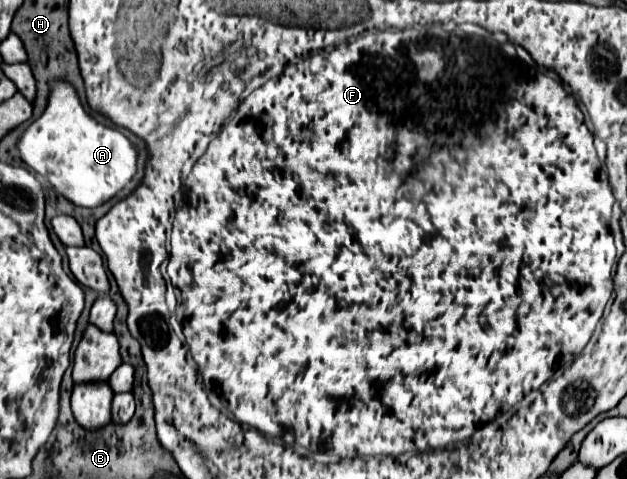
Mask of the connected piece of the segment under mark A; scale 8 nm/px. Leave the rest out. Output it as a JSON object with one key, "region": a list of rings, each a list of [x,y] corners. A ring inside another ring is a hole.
{"region":[[[51,83],[45,113],[31,123],[17,143],[19,155],[35,173],[43,175],[55,191],[79,207],[99,207],[121,191],[135,175],[137,151],[131,141],[107,125],[97,123],[77,99],[71,83]]]}

